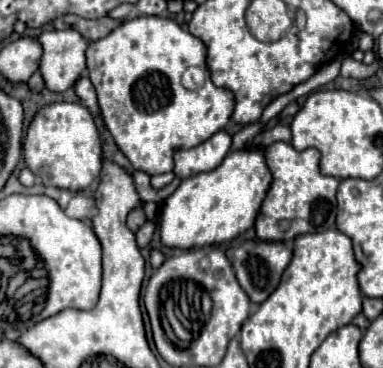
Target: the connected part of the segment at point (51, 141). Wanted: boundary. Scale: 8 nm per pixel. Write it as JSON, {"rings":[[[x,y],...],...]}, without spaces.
{"rings":[[[50,103],[36,111],[28,125],[22,155],[28,169],[48,187],[84,191],[100,173],[100,137],[90,111],[82,103]]]}

